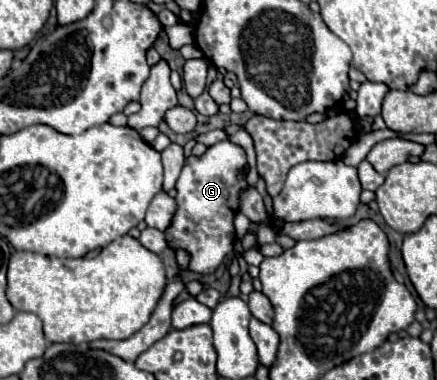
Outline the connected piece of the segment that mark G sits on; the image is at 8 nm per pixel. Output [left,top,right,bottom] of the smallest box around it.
[166,141,248,273]

